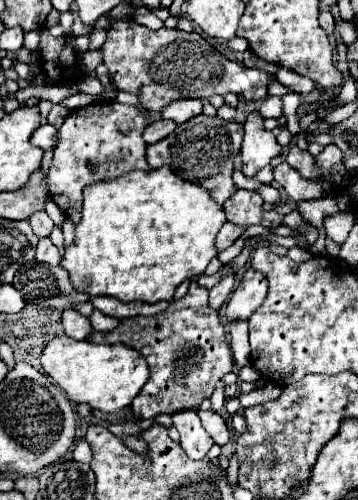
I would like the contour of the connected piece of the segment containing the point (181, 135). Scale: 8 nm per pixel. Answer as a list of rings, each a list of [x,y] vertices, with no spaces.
[[[199,114],[177,126],[177,130],[169,134],[165,140],[151,144],[147,148],[147,162],[151,164],[151,168],[161,168],[163,164],[167,164],[181,178],[205,186],[211,192],[213,200],[223,204],[237,190],[237,186],[231,180],[231,174],[233,174],[233,158],[239,152],[243,140],[241,128],[243,124],[225,122],[219,120],[217,116]]]

